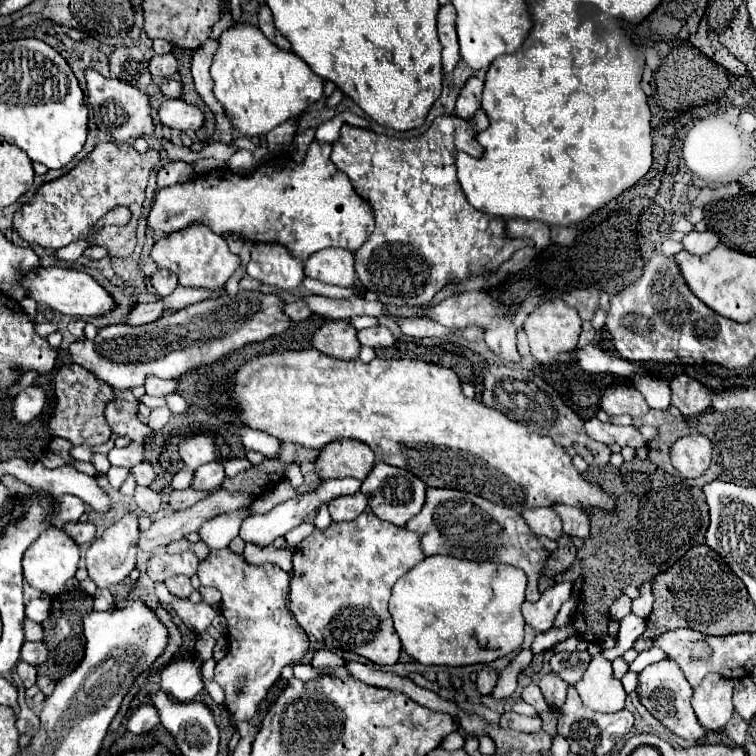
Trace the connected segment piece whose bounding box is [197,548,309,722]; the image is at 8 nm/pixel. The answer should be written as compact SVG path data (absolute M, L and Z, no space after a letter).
M227 548L211 550L209 558L199 564L197 572L203 586L221 590L221 614L229 620L229 652L215 666L215 680L225 690L225 706L233 720L249 720L267 690L279 680L281 668L301 662L309 648L307 634L299 628L289 610L289 574L275 564L247 564L243 556L231 554Z

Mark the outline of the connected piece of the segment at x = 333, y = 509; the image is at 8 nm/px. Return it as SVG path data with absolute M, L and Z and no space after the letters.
M361 492L353 496L337 496L329 500L327 506L329 506L329 514L333 522L343 522L343 520L357 518L367 508L367 498Z

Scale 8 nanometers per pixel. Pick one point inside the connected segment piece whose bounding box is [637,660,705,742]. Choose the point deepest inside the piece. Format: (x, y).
(663, 690)

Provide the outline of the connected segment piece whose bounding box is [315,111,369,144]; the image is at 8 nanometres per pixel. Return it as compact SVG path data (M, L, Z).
M348 111L342 112L317 128L315 136L316 140L332 144L338 139L340 129L345 123L359 128L367 128L369 125L365 118L361 118Z

